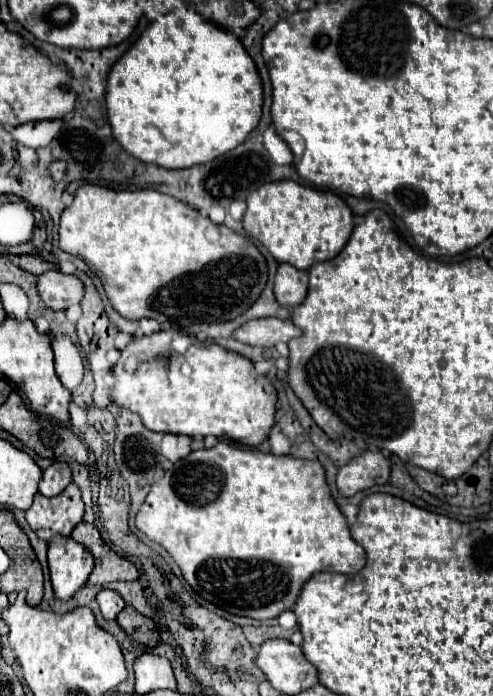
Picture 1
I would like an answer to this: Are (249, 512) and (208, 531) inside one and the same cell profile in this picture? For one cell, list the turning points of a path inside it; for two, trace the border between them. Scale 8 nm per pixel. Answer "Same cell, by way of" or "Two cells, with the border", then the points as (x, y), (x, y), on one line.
Same cell, by way of (214, 528)

